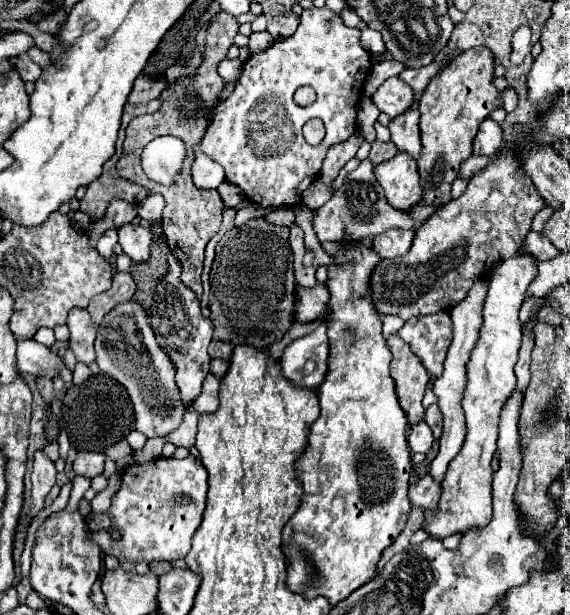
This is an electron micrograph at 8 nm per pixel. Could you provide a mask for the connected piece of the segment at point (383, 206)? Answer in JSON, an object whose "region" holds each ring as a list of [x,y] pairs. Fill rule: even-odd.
{"region":[[[366,158],[362,164],[350,172],[342,184],[342,188],[328,200],[322,208],[318,208],[318,214],[314,218],[314,230],[318,234],[320,242],[342,242],[344,238],[350,240],[362,240],[362,238],[374,238],[388,228],[406,228],[416,230],[436,208],[412,208],[410,212],[392,208],[392,204],[386,200],[382,186],[378,184],[374,176],[374,166]]]}

